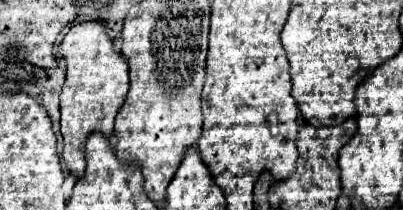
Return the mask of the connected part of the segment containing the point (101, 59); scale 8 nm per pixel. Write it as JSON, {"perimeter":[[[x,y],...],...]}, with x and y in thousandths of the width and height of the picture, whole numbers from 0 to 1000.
{"perimeter":[[[248,90],[179,119],[174,148],[159,167],[154,205],[144,214],[144,262],[164,300],[164,386],[149,443],[149,538],[154,538],[149,595],[154,595],[154,662],[159,662],[154,748],[174,824],[199,843],[199,824],[208,824],[208,652],[218,652],[228,614],[248,614],[253,633],[268,633],[268,652],[283,633],[288,519],[308,490],[308,462],[318,443],[318,290],[298,243],[283,233],[278,186],[263,157],[263,110]]]}

